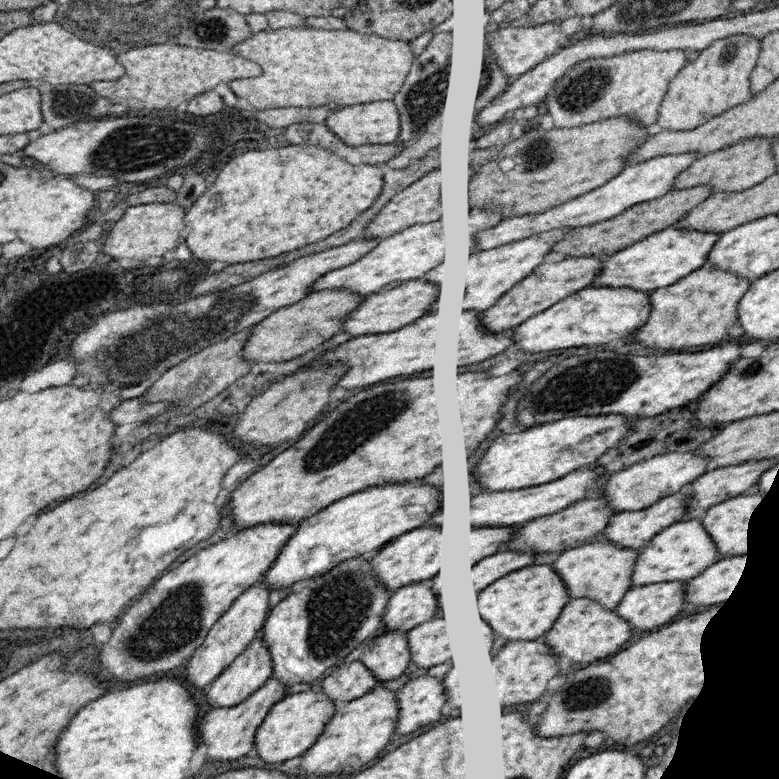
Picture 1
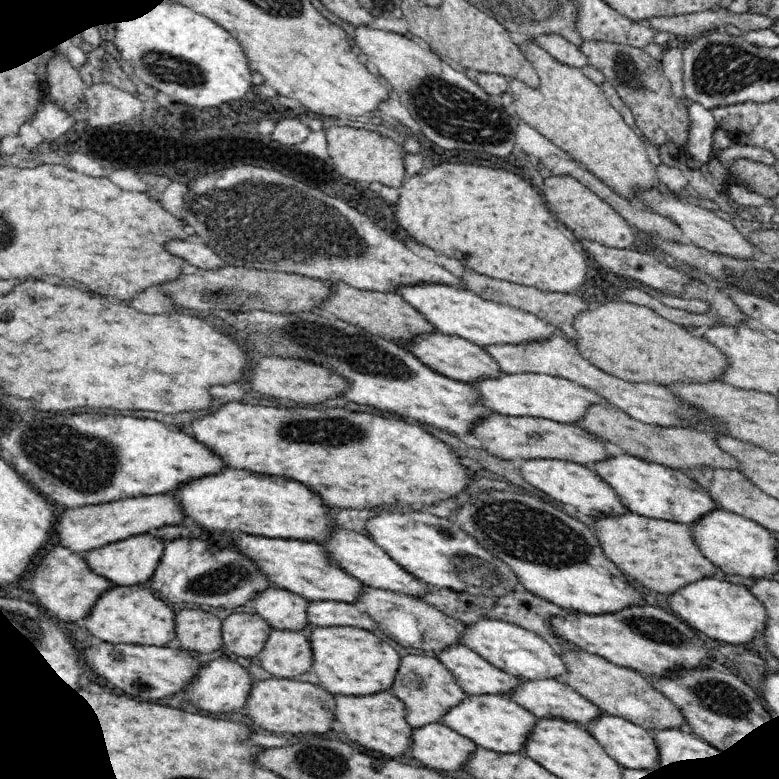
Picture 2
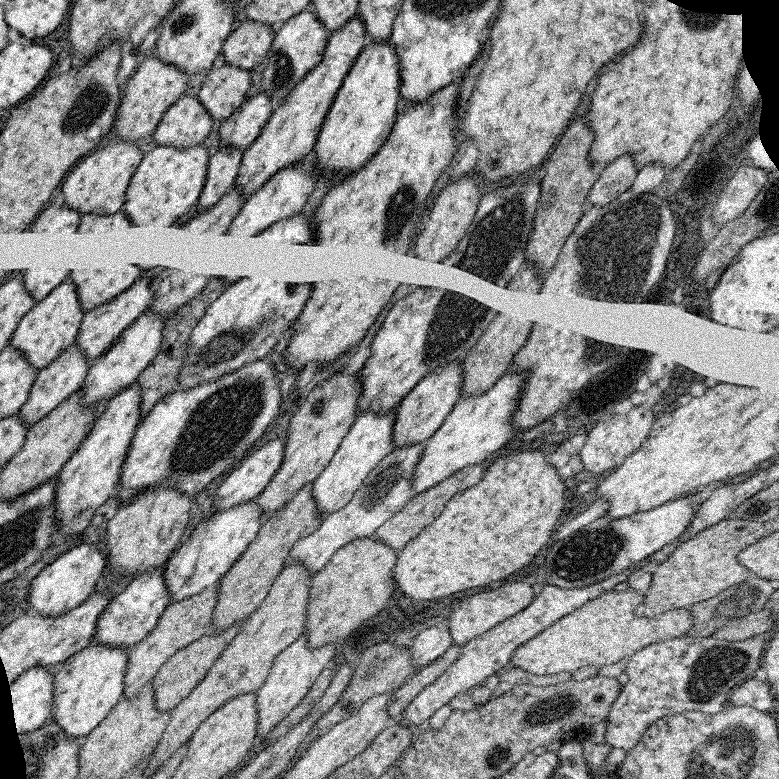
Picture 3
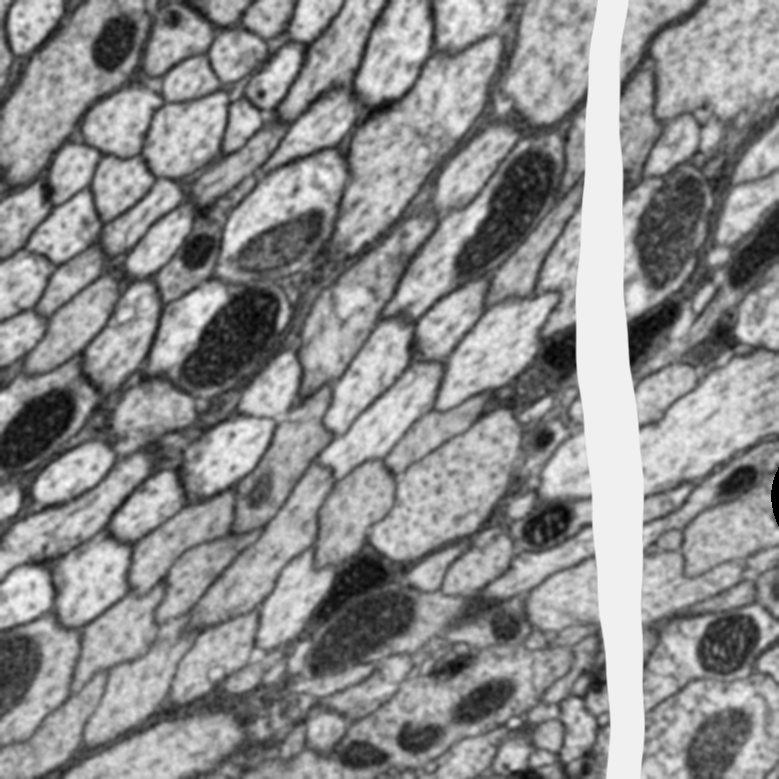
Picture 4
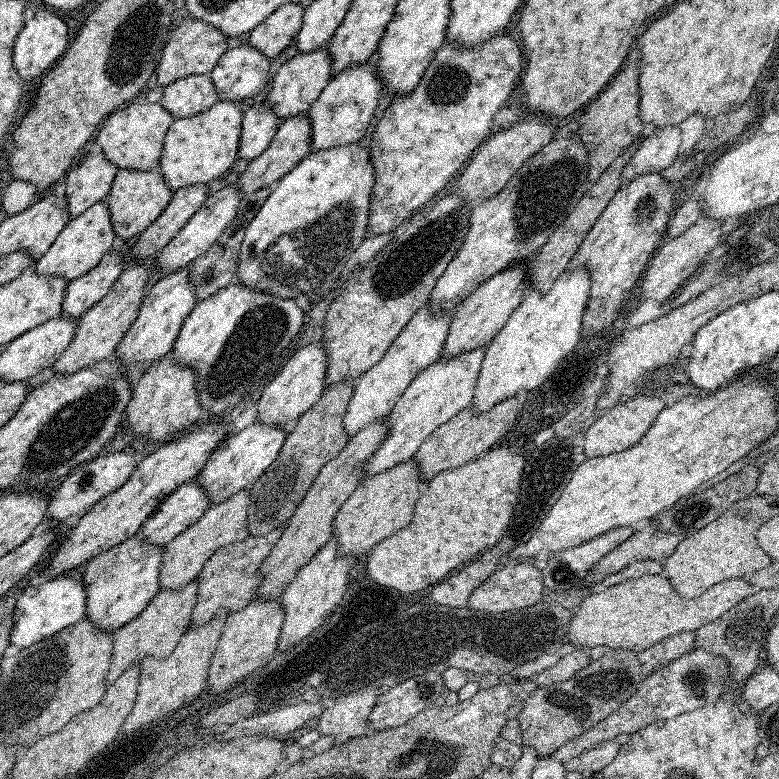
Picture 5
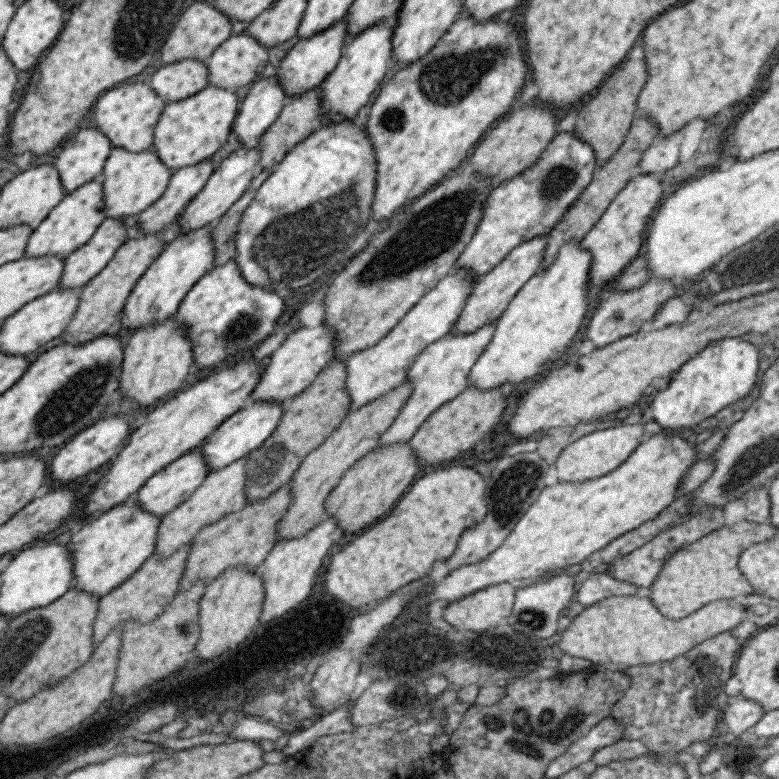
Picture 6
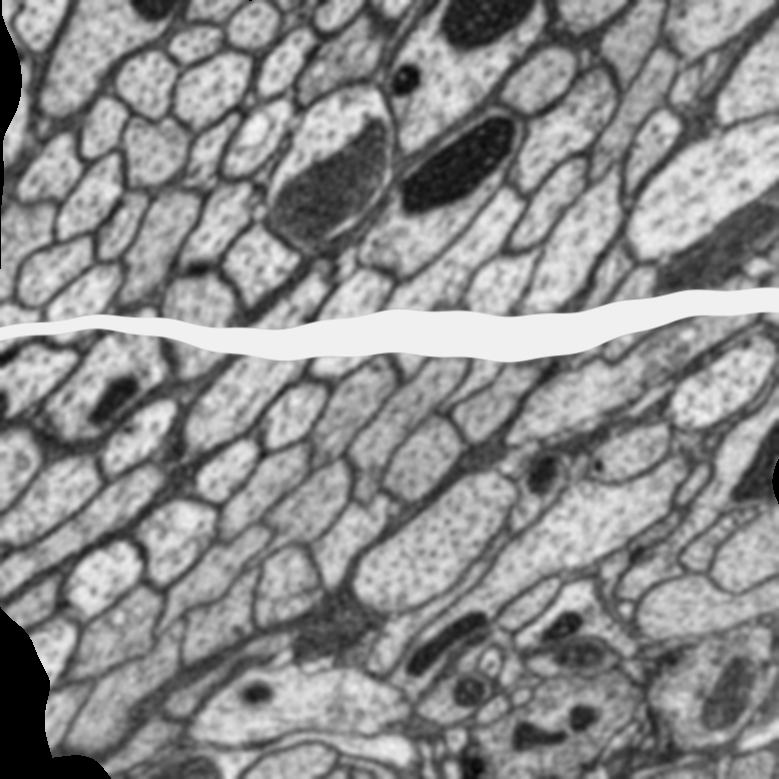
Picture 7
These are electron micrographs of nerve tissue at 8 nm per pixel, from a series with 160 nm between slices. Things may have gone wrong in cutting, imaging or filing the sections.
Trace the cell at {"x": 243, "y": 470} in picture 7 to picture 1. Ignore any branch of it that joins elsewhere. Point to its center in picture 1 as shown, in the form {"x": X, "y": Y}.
{"x": 750, "y": 250}

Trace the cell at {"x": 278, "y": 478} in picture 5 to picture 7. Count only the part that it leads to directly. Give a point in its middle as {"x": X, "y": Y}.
{"x": 353, "y": 401}

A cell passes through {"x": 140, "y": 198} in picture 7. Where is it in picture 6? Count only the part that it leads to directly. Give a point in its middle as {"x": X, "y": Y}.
{"x": 82, "y": 266}

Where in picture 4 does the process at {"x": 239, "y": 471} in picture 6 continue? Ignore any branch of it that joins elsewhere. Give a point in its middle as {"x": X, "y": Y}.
{"x": 199, "y": 524}

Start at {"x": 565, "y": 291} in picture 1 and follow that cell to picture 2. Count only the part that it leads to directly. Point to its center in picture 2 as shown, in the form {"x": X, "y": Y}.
{"x": 528, "y": 437}

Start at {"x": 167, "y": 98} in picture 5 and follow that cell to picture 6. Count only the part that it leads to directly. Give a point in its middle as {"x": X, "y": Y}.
{"x": 179, "y": 81}

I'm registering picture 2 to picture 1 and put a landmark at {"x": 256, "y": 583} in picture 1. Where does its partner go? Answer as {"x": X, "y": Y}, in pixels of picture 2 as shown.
{"x": 214, "y": 491}

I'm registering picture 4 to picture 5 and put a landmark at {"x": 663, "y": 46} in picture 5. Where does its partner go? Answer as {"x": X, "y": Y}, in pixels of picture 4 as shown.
{"x": 700, "y": 19}

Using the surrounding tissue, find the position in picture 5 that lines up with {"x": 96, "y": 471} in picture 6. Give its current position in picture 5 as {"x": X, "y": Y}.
{"x": 127, "y": 474}

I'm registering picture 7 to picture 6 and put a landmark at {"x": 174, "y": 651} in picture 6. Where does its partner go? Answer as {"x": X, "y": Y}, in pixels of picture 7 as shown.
{"x": 216, "y": 667}

